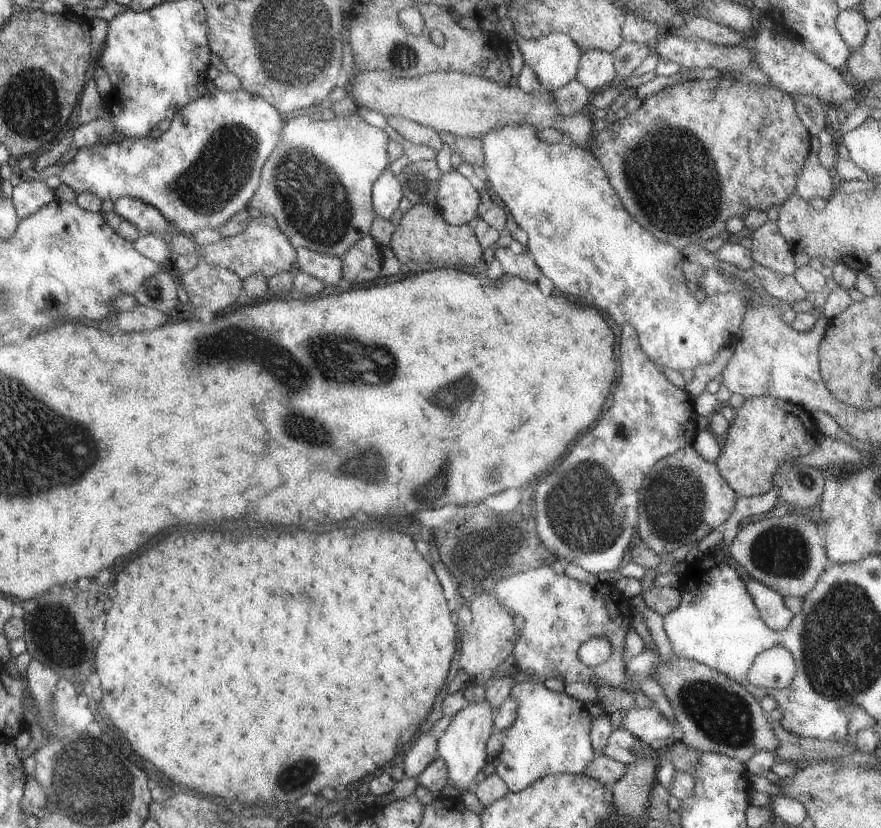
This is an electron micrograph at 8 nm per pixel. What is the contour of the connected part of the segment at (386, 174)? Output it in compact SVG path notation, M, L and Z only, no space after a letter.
M387 165L387 168L379 174L371 188L371 204L375 216L387 220L398 208L401 198L403 198L401 184Z

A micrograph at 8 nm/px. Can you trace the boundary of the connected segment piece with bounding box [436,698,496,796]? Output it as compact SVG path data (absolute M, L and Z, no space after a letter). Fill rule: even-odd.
M483 698L465 703L459 711L452 715L445 731L436 739L436 756L443 760L445 770L447 770L447 783L453 790L459 792L459 796L472 789L475 775L483 769L487 762L485 744L492 733L491 724L493 724L495 711L491 712L491 704L487 704L487 700L483 700Z

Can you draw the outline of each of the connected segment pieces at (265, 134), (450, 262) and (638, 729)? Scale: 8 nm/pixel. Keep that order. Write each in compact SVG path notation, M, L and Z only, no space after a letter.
M215 89L215 92L205 93L183 106L171 118L169 128L159 138L121 138L119 142L77 148L73 158L54 175L76 195L87 192L101 201L110 200L113 203L123 197L141 200L156 208L174 231L190 237L201 228L221 228L231 216L248 205L259 186L261 166L279 138L283 126L279 117L273 106L259 96L251 96L241 89L235 92L219 92Z
M417 203L402 214L399 223L389 240L389 248L393 256L401 264L417 266L425 262L437 262L442 267L459 269L473 266L481 258L484 250L473 236L472 228L466 224L450 225L439 216L434 204Z
M650 707L626 710L618 728L629 732L655 751L670 747L683 736L678 726L671 726L655 708Z

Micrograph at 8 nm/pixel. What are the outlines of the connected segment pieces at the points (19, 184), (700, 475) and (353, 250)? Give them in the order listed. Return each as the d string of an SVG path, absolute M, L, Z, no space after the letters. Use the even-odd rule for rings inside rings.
M25 174L14 181L9 200L15 208L17 218L21 220L53 198L55 198L54 189L47 188L43 184L42 177Z
M692 445L659 459L643 478L637 494L635 532L641 544L663 558L678 546L694 546L703 536L729 518L735 504L735 492L723 480L714 463L705 462Z
M367 233L352 244L340 258L341 280L345 286L362 286L379 279L381 253Z

